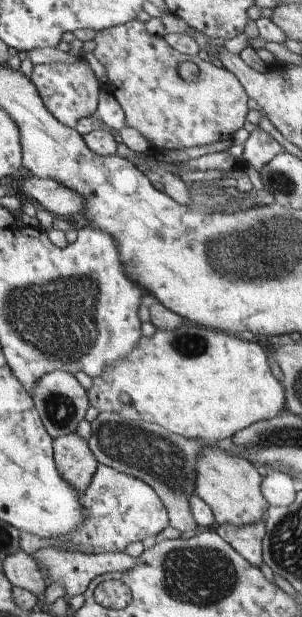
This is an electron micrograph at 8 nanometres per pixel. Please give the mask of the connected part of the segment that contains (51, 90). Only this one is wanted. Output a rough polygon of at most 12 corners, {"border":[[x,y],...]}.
{"border":[[87,61],[34,66],[47,110],[75,129],[97,110],[101,84]]}

